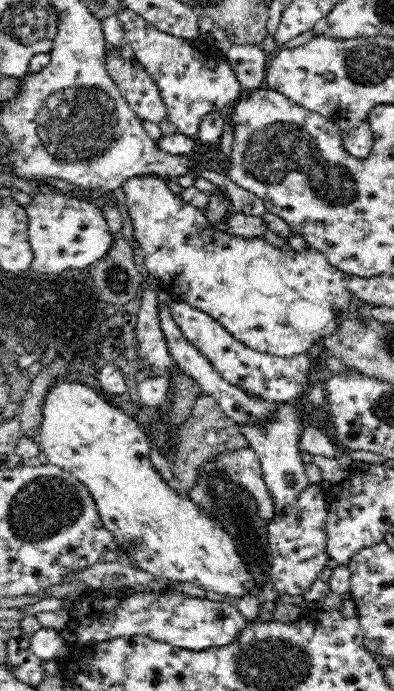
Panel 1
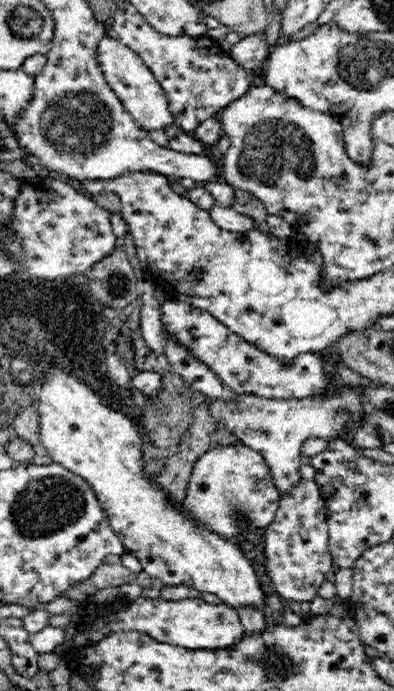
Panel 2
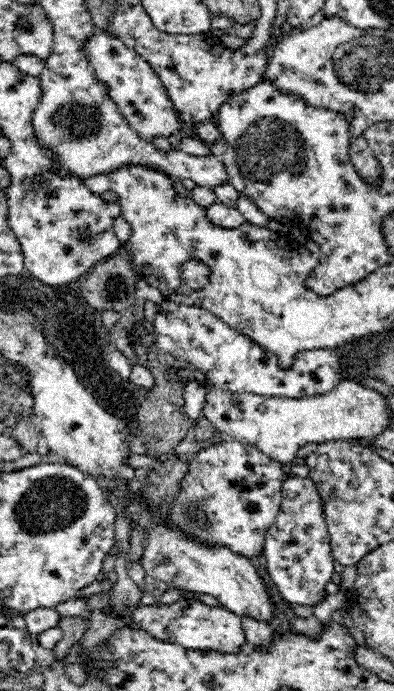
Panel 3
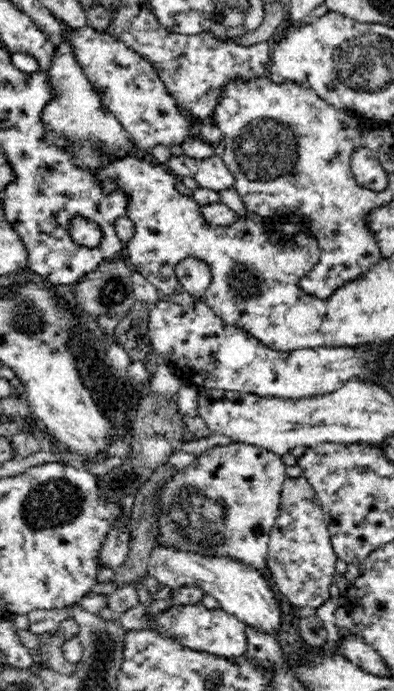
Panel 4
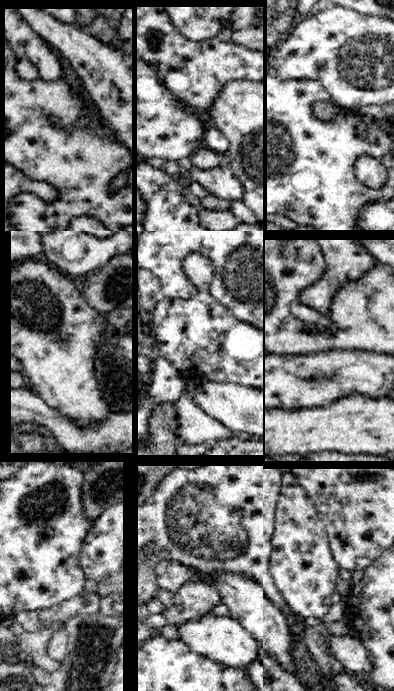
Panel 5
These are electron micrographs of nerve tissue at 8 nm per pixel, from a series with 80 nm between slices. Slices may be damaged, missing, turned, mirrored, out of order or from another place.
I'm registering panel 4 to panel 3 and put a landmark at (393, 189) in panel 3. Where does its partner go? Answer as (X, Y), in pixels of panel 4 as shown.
(393, 189)

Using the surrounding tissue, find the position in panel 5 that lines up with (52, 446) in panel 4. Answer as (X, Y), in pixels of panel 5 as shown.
(63, 438)

